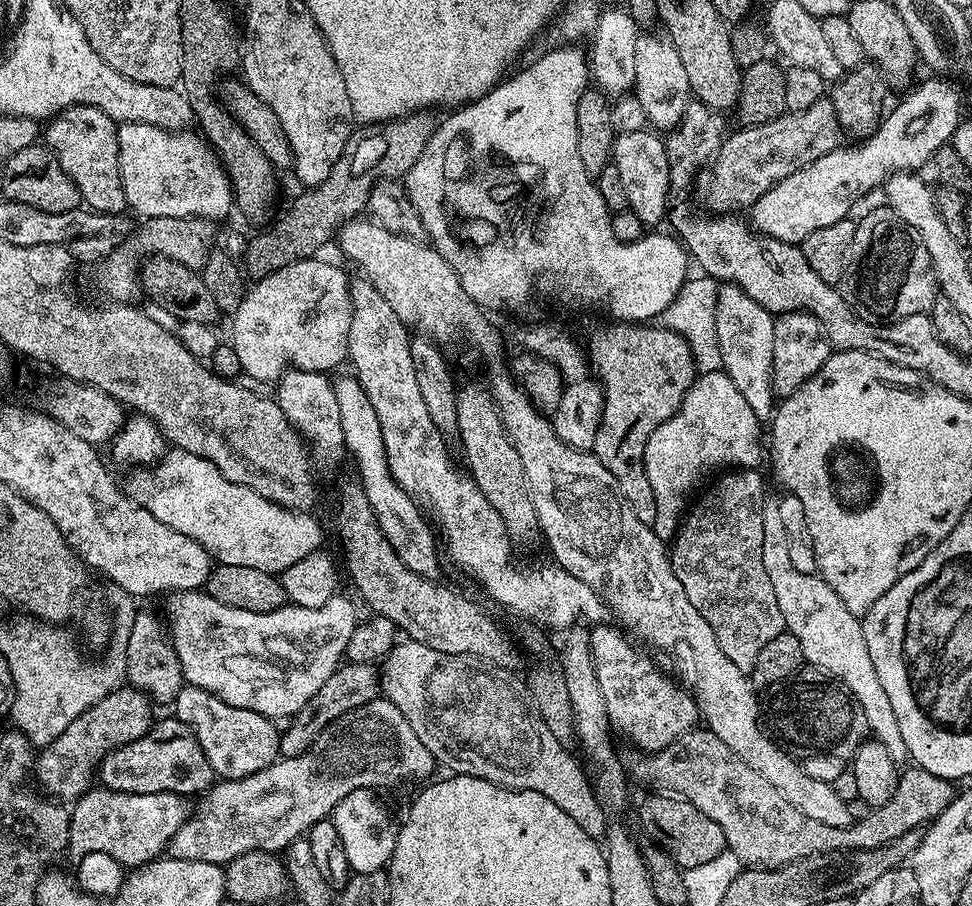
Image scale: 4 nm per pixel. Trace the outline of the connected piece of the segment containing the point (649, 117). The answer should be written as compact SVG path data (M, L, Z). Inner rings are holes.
M641 34L638 46L634 46L634 95L638 102L642 102L642 110L646 110L646 121L653 129L671 130L682 118L685 103L690 96L686 70L671 40L663 35L648 35L652 34Z

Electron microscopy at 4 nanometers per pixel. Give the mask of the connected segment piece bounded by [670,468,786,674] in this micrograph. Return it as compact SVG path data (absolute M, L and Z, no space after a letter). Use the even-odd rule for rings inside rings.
M746 468L721 475L712 492L691 505L670 544L672 569L686 590L686 598L690 598L690 602L694 602L694 610L710 622L710 630L714 630L714 638L718 638L722 654L726 654L726 658L730 658L730 662L746 674L751 673L754 662L758 662L762 646L786 631L782 610L778 610L778 598L774 598L774 586L770 586L770 574L766 566L762 566L762 522L766 495L760 474L757 469Z

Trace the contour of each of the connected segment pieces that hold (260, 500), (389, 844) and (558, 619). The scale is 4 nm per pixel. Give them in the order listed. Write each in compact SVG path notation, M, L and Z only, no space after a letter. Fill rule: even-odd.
M178 447L165 451L163 458L157 460L147 470L136 470L126 483L126 491L133 500L150 510L158 522L166 522L178 534L186 534L186 538L194 538L219 563L230 566L254 566L254 570L266 570L279 574L302 562L311 552L317 551L320 544L320 524L312 517L311 511L295 512L293 508L284 508L262 494L242 486L238 482L230 482L206 458L198 454L184 452Z
M370 788L354 790L354 794L346 794L346 798L338 802L330 817L330 823L338 830L338 838L342 838L353 873L387 869L388 861L394 854L398 820L388 813L387 806L376 796L379 795Z
M363 278L353 279L352 289L352 322L350 324L350 342L348 343L348 360L353 364L356 381L366 390L366 398L370 398L370 406L374 406L374 414L378 414L378 426L382 426L382 442L386 446L386 462L394 482L406 490L421 509L436 515L435 523L440 523L439 531L442 540L448 543L448 552L488 591L488 596L496 604L509 608L524 622L535 622L545 629L552 627L567 630L577 622L584 621L596 626L606 613L605 601L600 599L586 582L574 578L565 568L555 562L547 562L541 568L523 568L520 564L508 564L508 551L514 547L508 531L504 529L502 518L490 502L481 494L471 475L463 467L452 461L448 453L445 433L438 430L434 418L430 418L430 410L422 399L422 390L418 390L418 374L414 370L414 358L410 354L410 328L394 314L390 302L378 294L376 287Z

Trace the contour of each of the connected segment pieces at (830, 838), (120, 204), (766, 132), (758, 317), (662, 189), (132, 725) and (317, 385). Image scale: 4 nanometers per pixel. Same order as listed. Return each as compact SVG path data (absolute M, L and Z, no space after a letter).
M687 732L660 752L641 752L635 746L629 749L628 753L623 753L622 763L631 779L633 776L648 790L675 794L690 802L706 814L706 818L714 818L714 822L722 826L728 848L741 862L767 869L781 868L808 856L880 848L906 834L907 830L931 823L956 796L951 781L910 766L901 771L894 798L890 798L886 806L873 809L870 817L853 821L850 827L827 826L798 810L776 786L770 786L758 770L746 766L746 762L713 732Z
M75 104L56 113L47 121L47 147L55 152L60 168L80 191L81 201L91 211L120 214L128 208L126 194L122 190L122 178L118 166L118 124L100 108Z
M825 98L814 102L806 112L785 111L774 120L766 121L763 124L753 124L744 126L741 132L736 132L732 137L725 139L721 143L716 155L712 157L710 163L699 169L698 175L694 181L696 196L705 204L707 211L712 214L732 214L736 208L747 209L766 190L770 190L782 178L794 174L794 170L802 170L810 162L830 154L835 148L841 147L842 129L836 111L832 109L831 99Z
M721 283L717 290L716 313L714 314L714 322L716 323L716 333L718 334L718 350L720 351L720 362L722 370L734 382L734 386L738 386L738 390L742 390L742 395L746 397L746 402L750 402L750 410L754 410L757 416L768 418L774 412L774 393L772 390L772 363L774 362L774 316L762 306L758 306L758 302L754 302L754 298L750 298L750 294L746 294L746 290L742 290L737 284Z
M652 130L622 132L617 135L612 145L611 163L616 165L624 183L628 207L634 214L638 214L638 218L646 226L652 226L663 218L664 211L668 208L668 188L673 187L668 173L664 140L655 135L659 136Z
M131 686L115 688L102 702L94 702L86 714L74 718L62 734L46 748L39 749L34 761L34 774L49 797L59 798L64 802L75 802L93 787L94 777L100 764L114 750L142 738L154 723L152 717L154 701L142 690Z
M289 367L275 385L277 388L274 391L276 405L284 411L293 428L297 428L310 445L311 453L317 461L336 460L346 452L342 414L338 410L338 394L334 394L334 383L328 379L322 372Z

